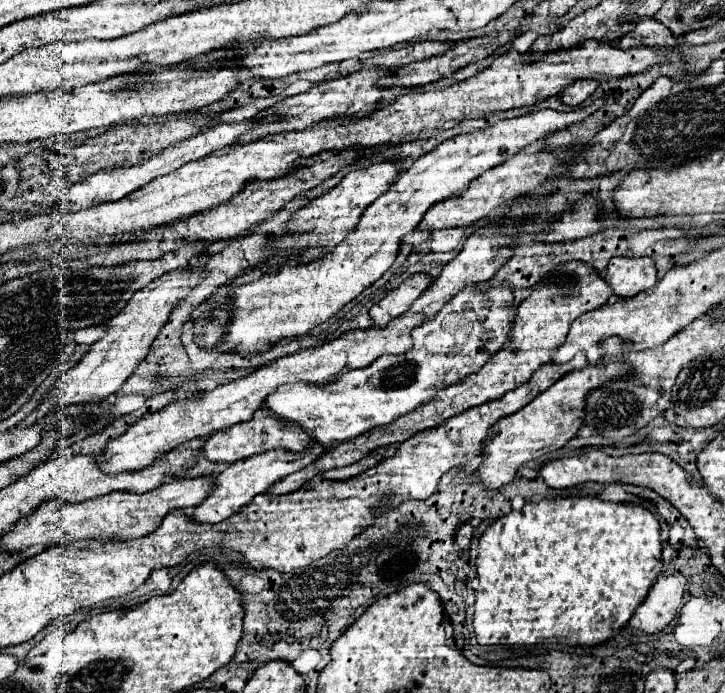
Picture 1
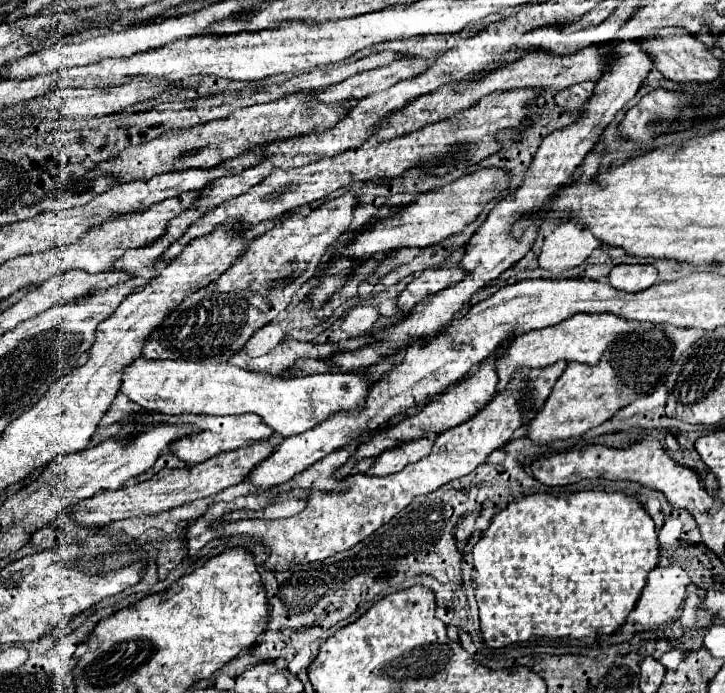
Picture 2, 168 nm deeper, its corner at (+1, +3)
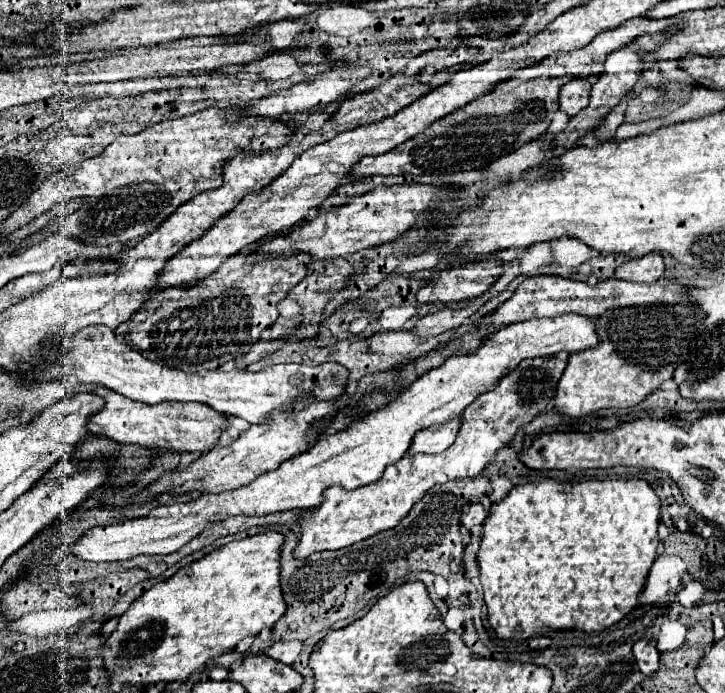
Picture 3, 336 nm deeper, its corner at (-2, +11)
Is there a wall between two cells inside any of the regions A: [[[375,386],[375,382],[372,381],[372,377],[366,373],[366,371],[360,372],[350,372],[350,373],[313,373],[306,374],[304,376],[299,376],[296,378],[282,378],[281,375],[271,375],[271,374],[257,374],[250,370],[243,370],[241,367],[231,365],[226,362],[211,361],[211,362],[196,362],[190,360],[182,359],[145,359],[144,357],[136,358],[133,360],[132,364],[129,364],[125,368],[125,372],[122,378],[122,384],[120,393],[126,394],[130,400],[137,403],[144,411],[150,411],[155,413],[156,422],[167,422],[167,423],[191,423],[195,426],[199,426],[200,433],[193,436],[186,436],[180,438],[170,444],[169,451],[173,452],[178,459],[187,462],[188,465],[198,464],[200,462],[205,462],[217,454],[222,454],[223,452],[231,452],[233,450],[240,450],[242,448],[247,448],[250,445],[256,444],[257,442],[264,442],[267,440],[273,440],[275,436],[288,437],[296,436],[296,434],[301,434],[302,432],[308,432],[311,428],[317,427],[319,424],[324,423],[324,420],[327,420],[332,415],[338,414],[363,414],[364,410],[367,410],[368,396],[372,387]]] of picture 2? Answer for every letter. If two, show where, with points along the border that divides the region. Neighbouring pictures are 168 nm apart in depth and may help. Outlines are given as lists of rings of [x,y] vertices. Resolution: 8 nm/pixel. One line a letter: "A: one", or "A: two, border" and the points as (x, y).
A: two, border (155, 414), (157, 412), (165, 414), (238, 414), (251, 412), (256, 413), (275, 435)

